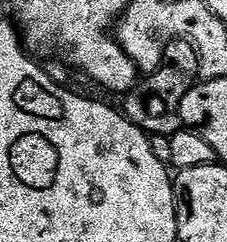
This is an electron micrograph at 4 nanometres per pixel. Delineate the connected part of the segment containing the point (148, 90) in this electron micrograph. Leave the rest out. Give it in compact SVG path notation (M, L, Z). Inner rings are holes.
M172 40L167 43L166 54L162 65L125 93L126 108L124 115L137 128L150 136L171 137L182 127L180 118L180 102L184 102L184 94L199 83L198 51L190 45L189 40Z

